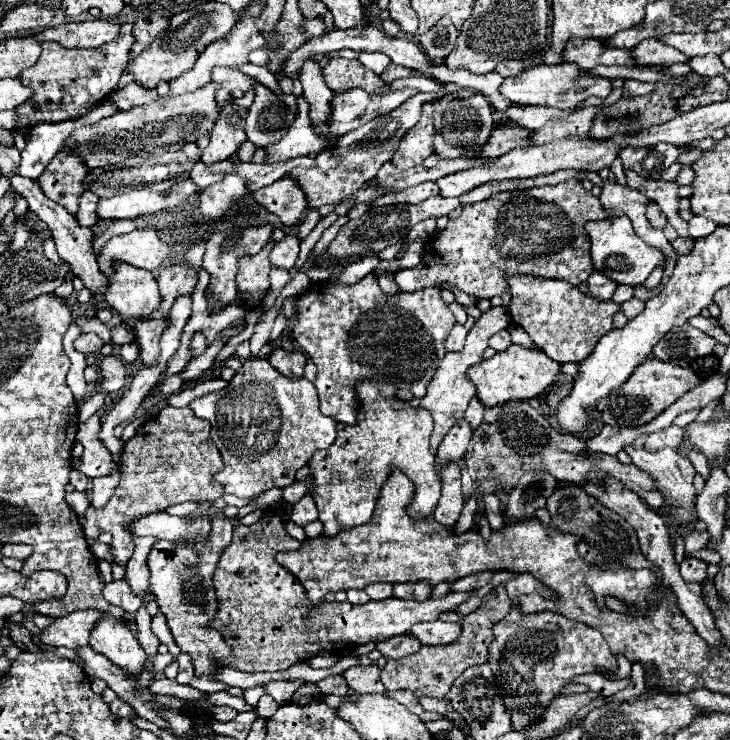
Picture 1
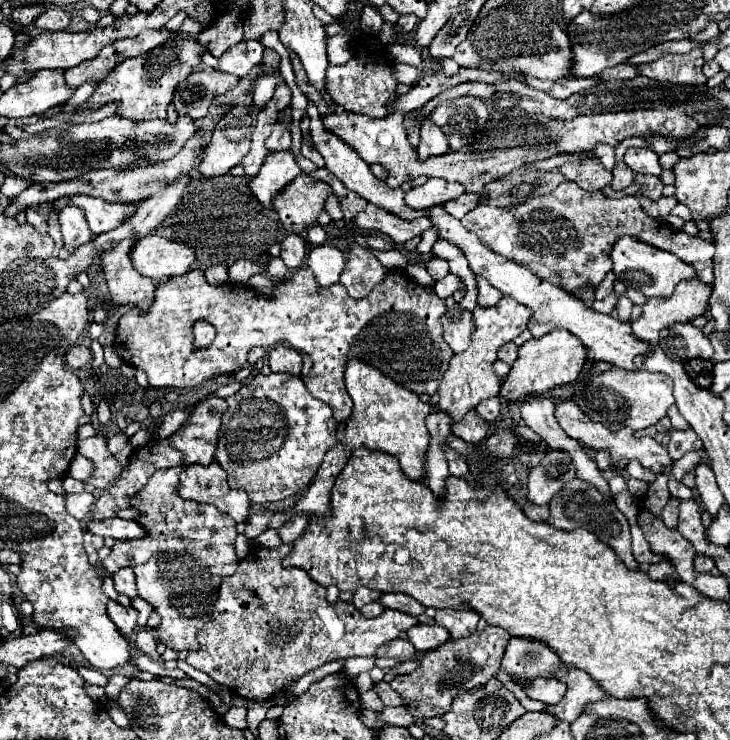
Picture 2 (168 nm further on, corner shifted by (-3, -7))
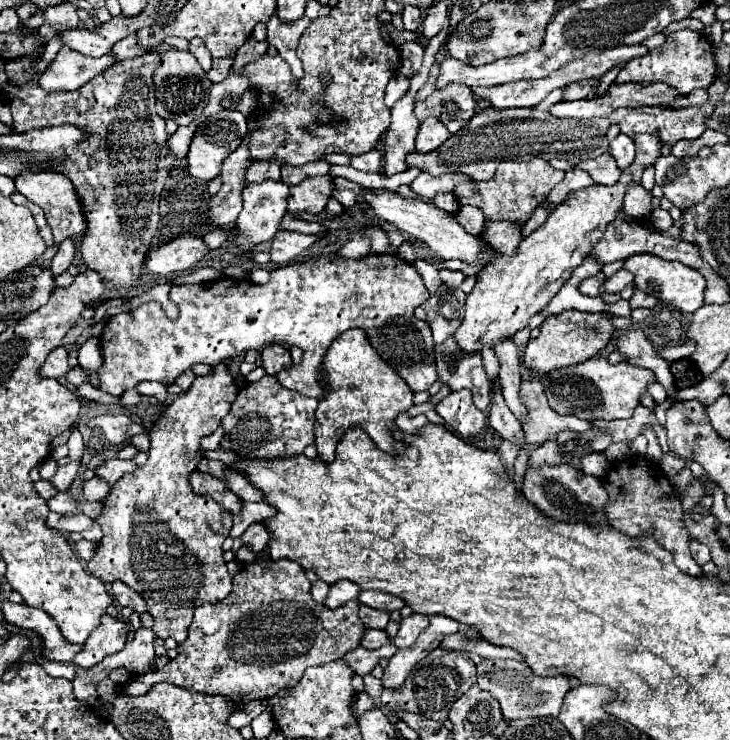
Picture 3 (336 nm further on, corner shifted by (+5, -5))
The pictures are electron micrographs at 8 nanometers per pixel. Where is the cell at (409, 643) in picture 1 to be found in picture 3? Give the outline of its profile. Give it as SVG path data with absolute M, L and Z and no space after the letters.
M365 629L363 637L361 637L361 645L365 649L379 649L381 645L389 643L389 637L385 631L377 631L377 629Z

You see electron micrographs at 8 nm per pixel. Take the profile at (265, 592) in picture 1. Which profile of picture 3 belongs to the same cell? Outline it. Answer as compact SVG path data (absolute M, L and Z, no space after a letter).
M267 559L267 563L269 567L263 567L257 561L241 565L239 575L233 579L233 591L229 597L215 605L205 603L195 609L189 637L177 645L177 657L171 659L163 669L153 669L145 675L133 675L127 683L121 685L121 693L137 697L149 693L155 683L171 683L191 693L223 695L229 697L235 705L245 705L255 699L271 699L285 687L295 687L307 667L319 667L337 661L347 651L359 647L365 625L361 625L357 615L357 601L349 601L335 611L325 609L325 605L311 597L311 581L307 579L301 565L293 561L279 561L277 565L271 559Z

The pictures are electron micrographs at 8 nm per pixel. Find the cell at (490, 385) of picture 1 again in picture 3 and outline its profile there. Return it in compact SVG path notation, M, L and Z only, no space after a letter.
M563 311L559 315L551 315L543 321L541 333L535 339L529 339L529 345L525 349L525 365L527 369L543 375L559 367L577 365L593 355L597 355L607 343L611 341L615 333L615 327L611 323L611 315L607 313L583 313L583 311Z

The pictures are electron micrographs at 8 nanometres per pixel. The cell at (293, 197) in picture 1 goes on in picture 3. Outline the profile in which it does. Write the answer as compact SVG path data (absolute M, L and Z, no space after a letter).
M323 175L323 177L307 177L299 185L289 187L289 213L297 211L309 211L309 213L319 213L325 209L327 201L331 199L333 193L333 177Z

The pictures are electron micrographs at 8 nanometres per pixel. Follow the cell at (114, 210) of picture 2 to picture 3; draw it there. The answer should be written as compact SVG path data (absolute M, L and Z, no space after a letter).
M25 171L25 173L19 173L13 181L21 195L25 195L29 201L37 203L45 211L45 217L53 229L55 245L59 245L63 239L69 239L85 231L85 217L81 217L81 207L77 205L77 193L73 193L73 187L69 185L69 181L65 181L63 173Z

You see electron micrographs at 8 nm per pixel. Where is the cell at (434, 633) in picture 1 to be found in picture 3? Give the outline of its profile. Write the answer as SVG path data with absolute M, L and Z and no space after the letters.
M413 613L413 615L409 615L409 617L403 617L401 623L399 623L399 633L395 635L393 643L395 643L399 649L409 647L409 645L413 645L413 641L417 641L419 633L421 633L423 629L427 629L427 627L429 627L429 617L425 617L425 615Z

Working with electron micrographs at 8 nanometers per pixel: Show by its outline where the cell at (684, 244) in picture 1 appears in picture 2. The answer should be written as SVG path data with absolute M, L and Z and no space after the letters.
M563 181L545 197L529 197L521 205L509 209L491 205L477 207L469 211L461 223L495 253L513 259L541 279L563 287L567 293L573 293L585 285L597 287L597 283L601 283L605 273L611 269L609 251L621 235L631 235L677 255L685 263L693 265L705 283L713 283L713 241L675 231L667 225L667 221L645 215L635 197L609 199L599 191L585 191L573 181Z

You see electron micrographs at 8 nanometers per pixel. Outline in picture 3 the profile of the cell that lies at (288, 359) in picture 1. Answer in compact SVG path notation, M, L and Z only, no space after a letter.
M271 343L261 349L261 365L269 375L277 375L281 369L287 369L289 365L293 365L293 361L287 347L279 343Z

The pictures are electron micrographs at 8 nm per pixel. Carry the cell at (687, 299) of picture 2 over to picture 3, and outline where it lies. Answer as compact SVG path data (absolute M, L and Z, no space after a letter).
M635 287L635 293L631 295L629 303L631 303L631 307L633 307L633 309L637 309L637 307L655 309L655 307L657 307L657 303L659 303L659 299L657 299L657 297L653 297L653 295L647 295L647 293L643 293L641 289L637 289L637 287Z

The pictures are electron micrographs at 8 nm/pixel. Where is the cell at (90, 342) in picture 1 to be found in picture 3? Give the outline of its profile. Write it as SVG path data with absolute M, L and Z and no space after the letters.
M65 347L53 349L53 353L49 353L47 361L41 365L39 375L41 375L41 377L51 377L51 379L61 379L61 377L69 371L67 355L69 355L69 353L67 353Z

